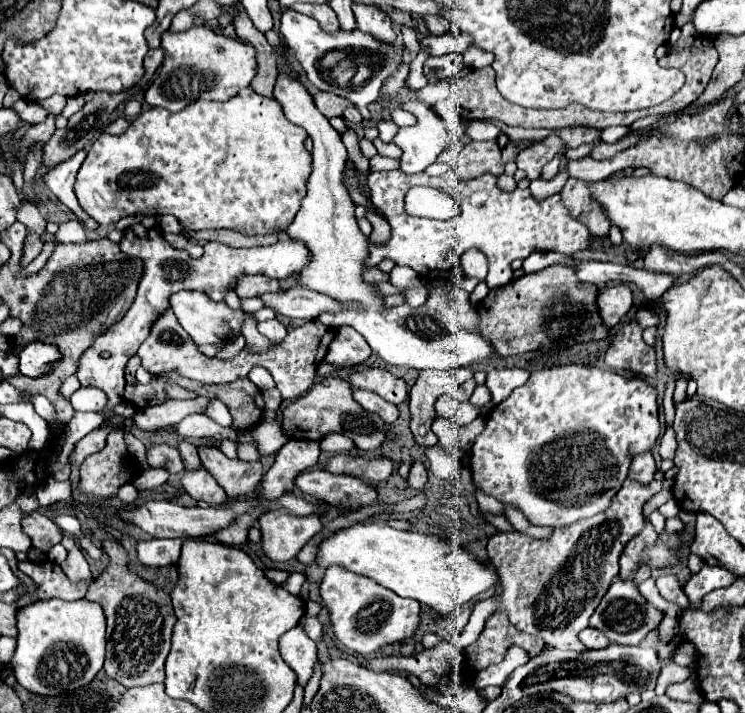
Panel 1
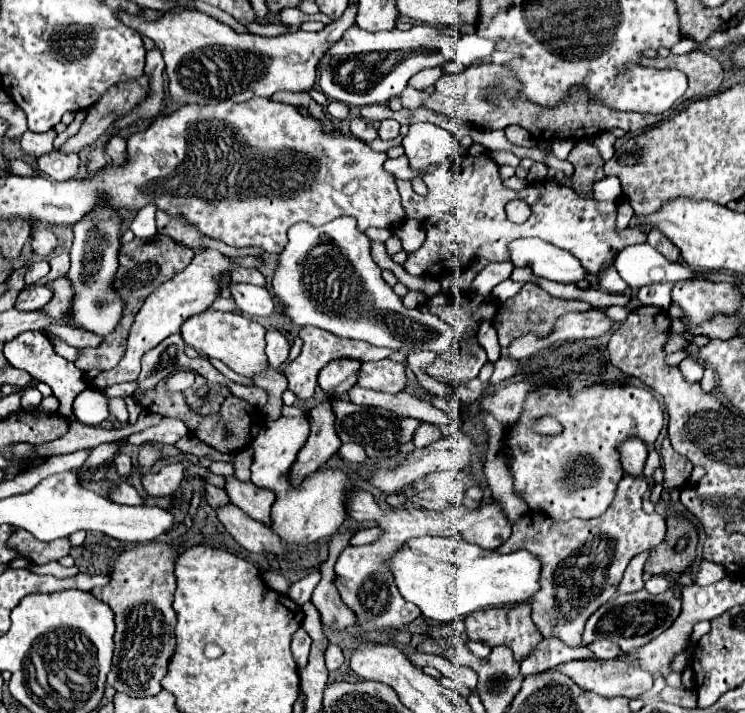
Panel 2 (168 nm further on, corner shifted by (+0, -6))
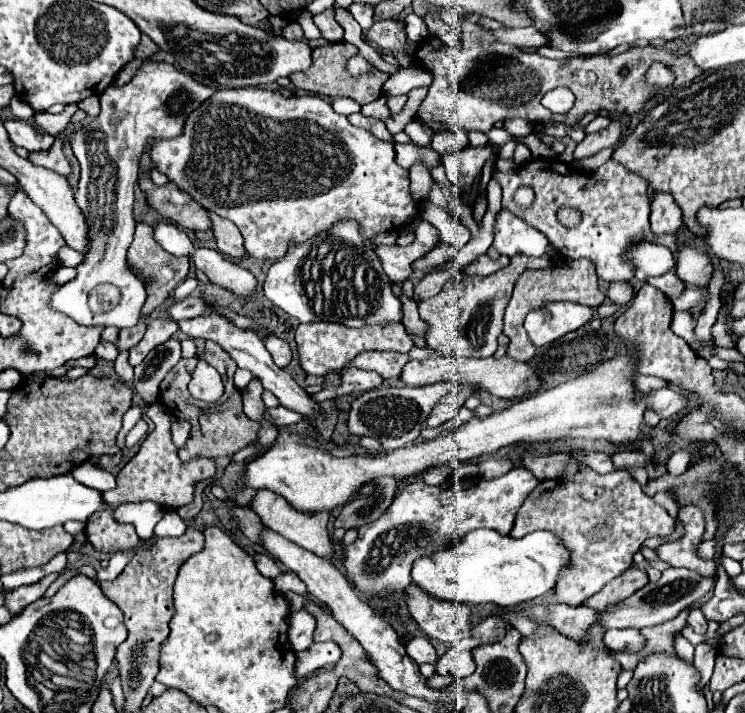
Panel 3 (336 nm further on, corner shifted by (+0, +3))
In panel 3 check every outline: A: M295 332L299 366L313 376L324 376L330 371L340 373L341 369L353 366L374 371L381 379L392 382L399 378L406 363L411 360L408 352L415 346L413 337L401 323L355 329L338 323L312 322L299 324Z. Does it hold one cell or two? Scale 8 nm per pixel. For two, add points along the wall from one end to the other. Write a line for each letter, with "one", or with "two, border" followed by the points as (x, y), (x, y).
A: two, border (407, 354), (392, 350), (368, 350), (360, 352), (350, 362), (351, 365)

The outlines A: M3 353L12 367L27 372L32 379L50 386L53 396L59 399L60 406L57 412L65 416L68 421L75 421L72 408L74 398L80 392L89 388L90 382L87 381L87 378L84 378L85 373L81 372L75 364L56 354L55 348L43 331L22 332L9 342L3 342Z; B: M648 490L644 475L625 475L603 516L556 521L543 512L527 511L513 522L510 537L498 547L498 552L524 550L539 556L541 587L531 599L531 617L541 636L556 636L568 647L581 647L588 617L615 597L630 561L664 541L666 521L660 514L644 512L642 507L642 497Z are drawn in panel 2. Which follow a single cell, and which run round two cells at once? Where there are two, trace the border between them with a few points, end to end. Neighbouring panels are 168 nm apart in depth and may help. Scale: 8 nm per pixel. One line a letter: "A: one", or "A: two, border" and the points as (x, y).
A: one
B: one

